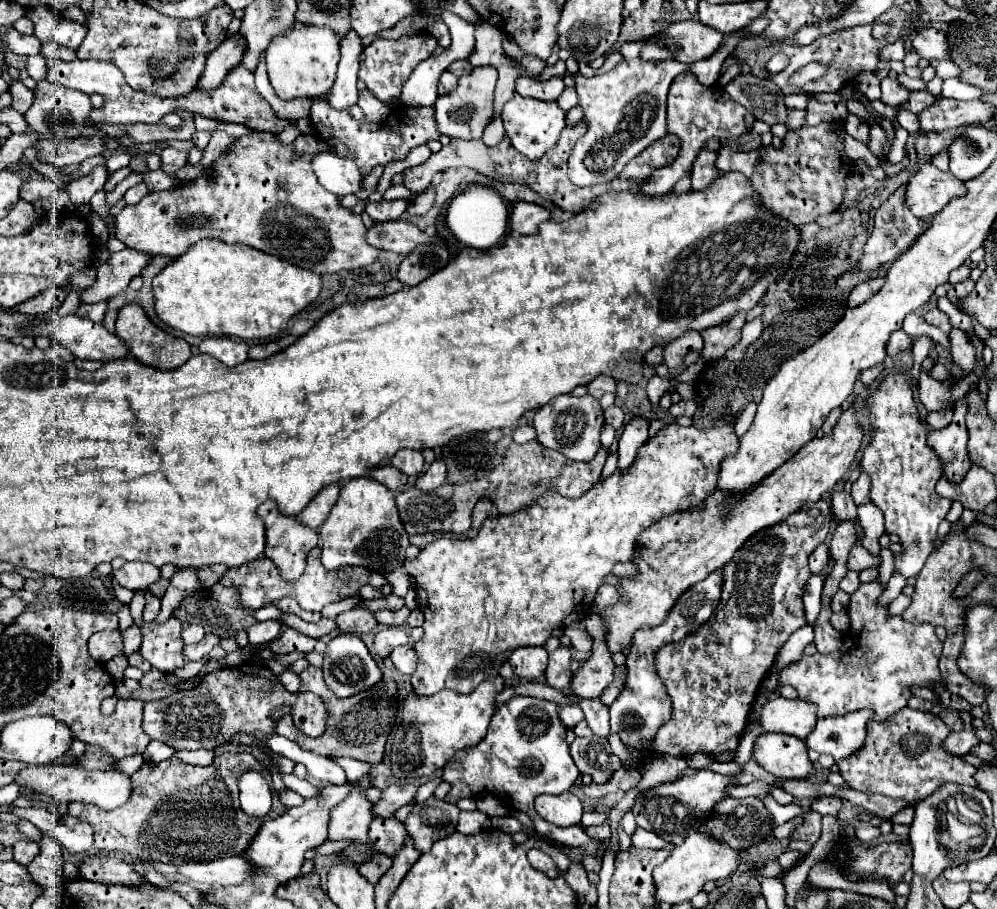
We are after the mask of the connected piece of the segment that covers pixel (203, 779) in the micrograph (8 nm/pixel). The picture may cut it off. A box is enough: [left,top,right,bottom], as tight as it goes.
[68,753,282,863]

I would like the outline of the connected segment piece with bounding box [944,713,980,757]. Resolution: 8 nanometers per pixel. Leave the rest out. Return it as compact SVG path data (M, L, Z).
M964 713L964 731L948 735L948 739L944 739L944 751L948 751L950 755L964 757L978 741L980 739L972 731L972 719L968 717L968 713Z

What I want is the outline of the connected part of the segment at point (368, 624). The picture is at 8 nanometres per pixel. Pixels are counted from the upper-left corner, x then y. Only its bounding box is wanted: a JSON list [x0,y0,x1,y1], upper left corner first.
[336,607,378,633]

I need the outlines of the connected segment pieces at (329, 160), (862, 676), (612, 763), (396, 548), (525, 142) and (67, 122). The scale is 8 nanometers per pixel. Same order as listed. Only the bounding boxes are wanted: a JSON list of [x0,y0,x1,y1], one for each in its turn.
[[312,151,362,195],[778,581,942,721],[570,737,622,783],[320,477,408,575],[502,95,566,161],[24,81,92,141]]

